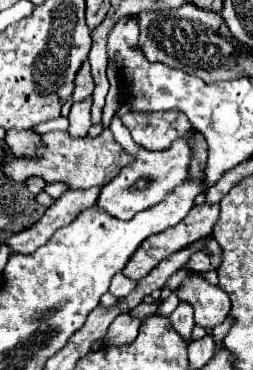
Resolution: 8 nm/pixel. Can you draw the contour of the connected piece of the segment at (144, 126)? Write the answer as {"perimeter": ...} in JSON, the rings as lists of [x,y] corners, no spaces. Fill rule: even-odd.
{"perimeter":[[[177,110],[129,112],[121,120],[129,128],[133,140],[147,150],[165,150],[175,138],[183,136],[191,128],[187,116]]]}

